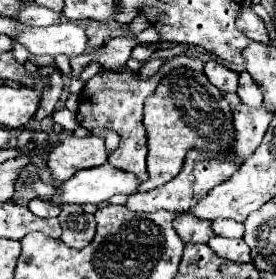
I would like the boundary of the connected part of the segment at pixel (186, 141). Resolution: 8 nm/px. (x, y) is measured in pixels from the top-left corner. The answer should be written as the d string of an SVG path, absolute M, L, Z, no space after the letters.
M189 68L173 70L167 78L163 78L159 82L155 94L149 96L147 102L145 102L143 124L147 128L147 146L149 146L147 172L149 172L149 178L147 181L140 183L137 190L139 192L150 191L163 186L171 178L175 178L181 172L181 166L183 166L189 150L199 150L205 158L223 158L225 154L229 154L231 152L231 142L235 140L231 118L233 118L231 106L227 104L223 94L207 80L205 74L193 72Z

